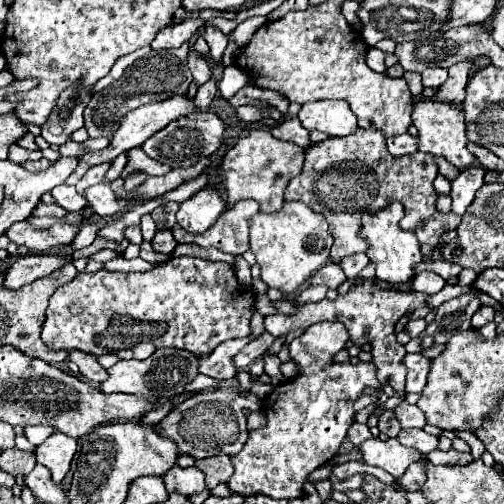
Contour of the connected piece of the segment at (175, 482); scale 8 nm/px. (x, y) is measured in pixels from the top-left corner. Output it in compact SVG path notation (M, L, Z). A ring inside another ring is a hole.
M174 465L166 475L164 475L164 483L166 483L166 489L168 493L186 493L186 495L194 495L194 493L200 493L206 489L204 485L204 473L198 469L198 467L180 467L180 465Z

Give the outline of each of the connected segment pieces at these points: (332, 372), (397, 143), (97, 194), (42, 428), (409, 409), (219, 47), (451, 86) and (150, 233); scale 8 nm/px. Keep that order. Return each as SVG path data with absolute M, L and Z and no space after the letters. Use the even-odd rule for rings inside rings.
M314 323L290 343L290 357L298 365L300 375L274 387L264 399L266 427L250 431L242 451L230 457L234 473L226 485L232 493L244 497L260 493L272 499L296 497L308 481L308 475L338 453L354 419L354 401L366 387L382 391L373 362L332 361L346 341L348 331L342 323ZM314 423L320 423L320 429Z
M408 133L398 135L398 137L390 137L390 139L386 139L386 143L388 143L388 151L392 157L404 157L404 155L418 151L418 139Z
M102 181L90 189L84 191L84 197L88 199L88 203L92 205L92 209L100 215L100 217L112 217L116 213L120 213L126 205L126 201L116 201L110 183Z
M34 425L34 427L24 427L24 435L26 439L36 447L38 443L42 443L54 429L46 427L46 425Z
M402 401L396 409L394 409L394 415L396 419L400 421L400 425L420 425L420 429L426 425L426 417L424 413L416 407L416 405L410 405L406 401Z
M206 27L204 39L206 39L208 45L210 45L210 55L212 55L212 59L214 59L216 63L220 63L222 53L224 53L224 49L226 49L226 45L228 45L228 37L226 37L220 29L216 29L216 27Z
M460 61L448 69L448 101L450 103L462 103L466 95L466 83L470 77L472 61Z
M145 214L141 218L140 228L143 240L151 241L156 233L157 226L150 214Z

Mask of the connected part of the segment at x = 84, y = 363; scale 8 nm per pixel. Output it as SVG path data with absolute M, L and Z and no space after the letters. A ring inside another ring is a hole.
M70 351L70 357L68 357L72 363L78 365L80 373L94 385L106 381L108 373L106 369L98 363L98 359L94 355L88 355L88 353L82 353L82 351Z

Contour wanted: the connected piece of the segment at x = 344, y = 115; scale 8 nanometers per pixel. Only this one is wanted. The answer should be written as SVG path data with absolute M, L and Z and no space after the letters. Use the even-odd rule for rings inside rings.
M346 101L304 103L298 113L298 119L308 131L316 129L330 137L342 137L358 129L356 115L352 113L350 105L346 105Z

